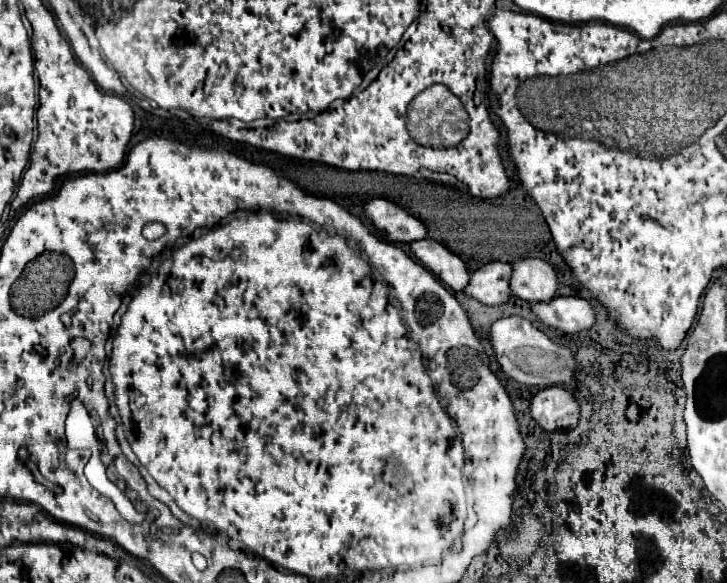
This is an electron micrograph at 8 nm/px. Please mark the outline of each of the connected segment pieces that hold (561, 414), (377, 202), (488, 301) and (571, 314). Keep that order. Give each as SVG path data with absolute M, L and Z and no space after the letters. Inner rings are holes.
M552 386L532 398L530 414L544 430L570 430L580 420L580 402L570 390Z
M372 198L364 204L364 212L374 222L376 230L390 242L410 244L428 238L428 226L392 200Z
M490 262L472 272L470 284L466 286L466 294L480 300L486 306L506 304L512 296L510 292L510 276L512 266L504 262Z
M558 296L552 302L542 302L542 304L534 304L532 310L544 324L558 328L562 332L574 334L580 330L588 330L594 326L596 322L596 312L592 308L592 304L584 298L566 298L566 296Z

